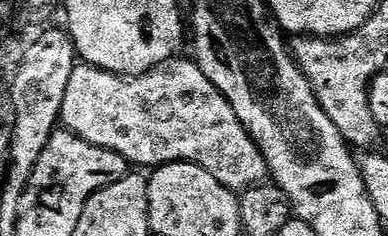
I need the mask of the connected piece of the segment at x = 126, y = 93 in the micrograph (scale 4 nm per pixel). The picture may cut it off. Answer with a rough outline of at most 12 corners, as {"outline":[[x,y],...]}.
{"outline":[[176,57],[76,65],[62,126],[128,164],[195,163],[242,193],[267,162]]}

